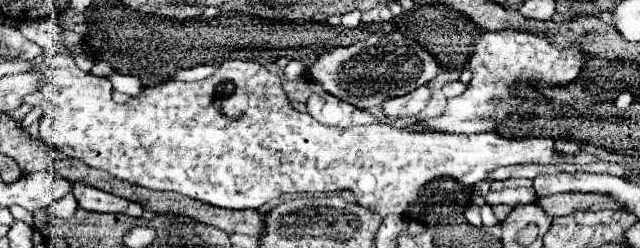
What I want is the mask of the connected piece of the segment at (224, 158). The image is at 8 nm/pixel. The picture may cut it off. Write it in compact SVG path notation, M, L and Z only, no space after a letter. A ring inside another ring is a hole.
M36 19L22 23L18 27L24 37L34 39L48 55L48 59L38 67L44 71L44 87L48 87L48 105L44 117L40 119L40 137L46 145L56 147L68 157L76 157L94 169L108 171L116 179L136 183L140 187L156 191L176 191L180 195L200 199L214 207L226 209L260 209L270 201L280 197L300 197L300 195L340 195L342 191L352 191L356 203L376 211L380 217L402 215L408 205L416 203L418 193L424 185L450 177L458 183L480 183L488 173L498 167L518 165L518 163L540 163L540 165L588 165L600 161L600 157L588 151L578 151L576 155L558 155L554 149L554 139L540 137L520 137L510 139L498 133L478 133L478 135L446 135L446 133L410 133L392 125L366 125L366 127L324 127L312 115L296 111L282 89L282 81L276 73L268 71L256 61L224 61L220 69L196 83L168 81L152 85L144 95L134 97L126 105L118 105L112 99L112 83L106 77L96 77L84 73L76 67L74 57L66 55L62 45L62 31L48 19ZM224 81L242 85L230 99L220 99L216 87ZM232 103L242 107L238 119L226 117L220 107Z

